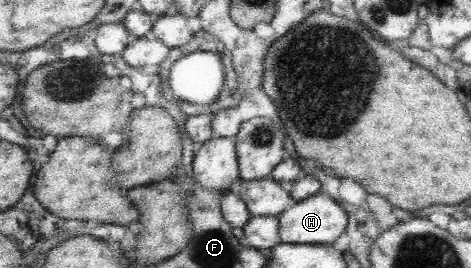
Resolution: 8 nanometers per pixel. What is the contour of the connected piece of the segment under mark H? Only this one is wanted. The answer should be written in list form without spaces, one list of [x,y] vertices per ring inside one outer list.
[[[316,194],[304,201],[291,203],[277,217],[279,242],[282,244],[323,244],[331,245],[348,224],[348,216],[336,200],[328,195]]]

